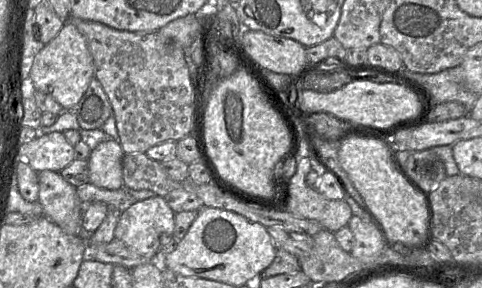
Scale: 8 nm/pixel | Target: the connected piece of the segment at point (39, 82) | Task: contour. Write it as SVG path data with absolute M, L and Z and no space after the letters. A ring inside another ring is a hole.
M65 22L59 33L36 54L29 77L35 90L49 94L63 109L74 108L94 77L94 64L85 37L71 22Z

